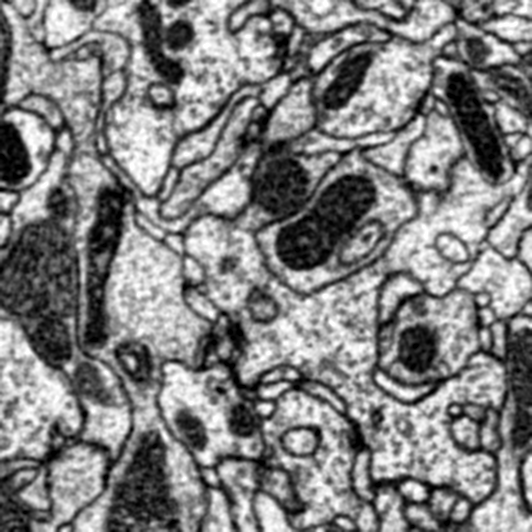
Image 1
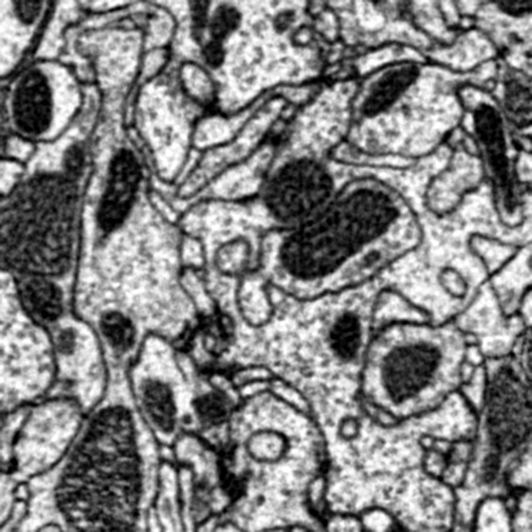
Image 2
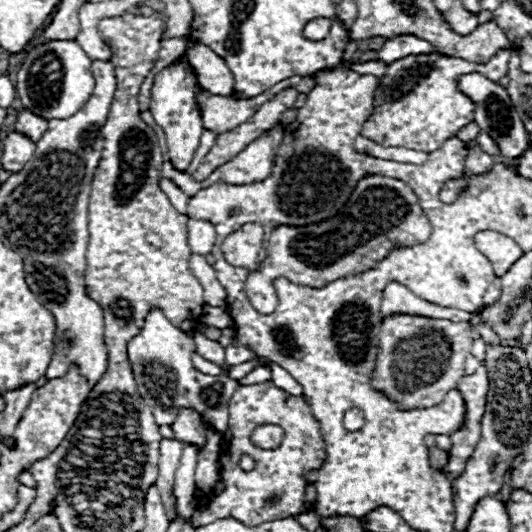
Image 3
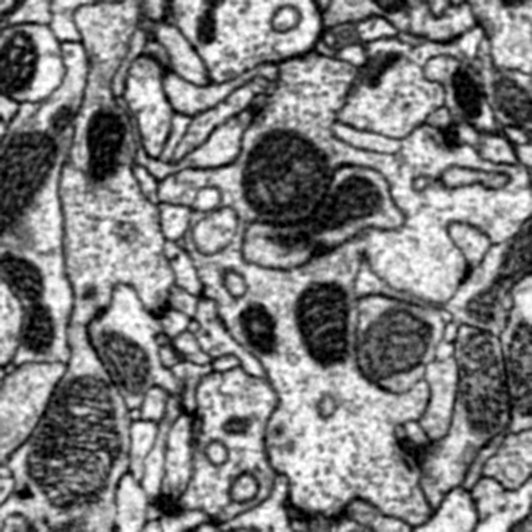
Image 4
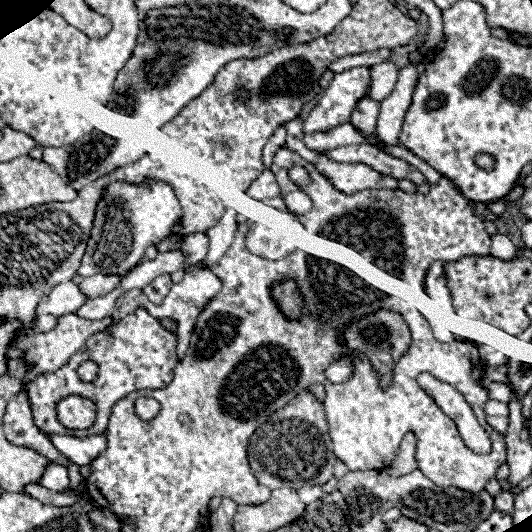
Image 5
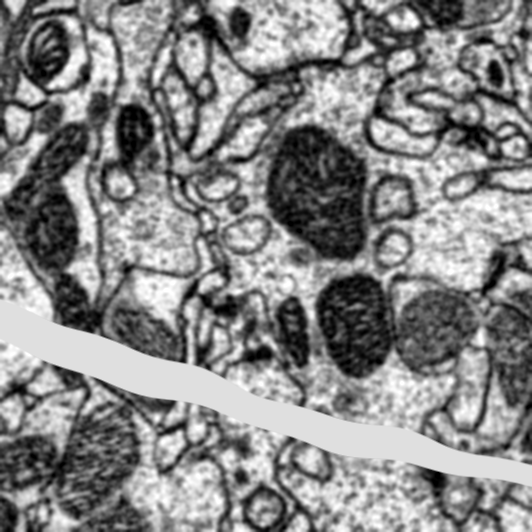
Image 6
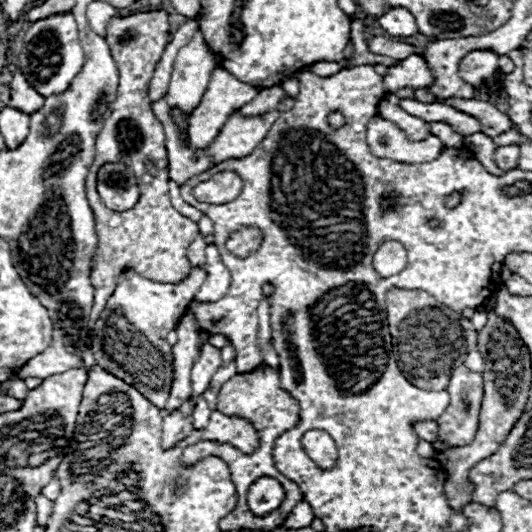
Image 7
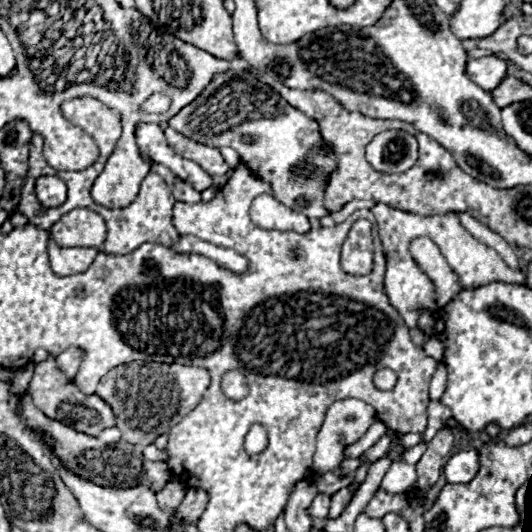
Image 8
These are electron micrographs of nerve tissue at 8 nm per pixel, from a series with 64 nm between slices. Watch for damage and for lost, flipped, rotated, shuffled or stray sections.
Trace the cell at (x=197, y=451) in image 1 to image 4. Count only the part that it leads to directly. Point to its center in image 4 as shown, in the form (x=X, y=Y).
(x=126, y=336)

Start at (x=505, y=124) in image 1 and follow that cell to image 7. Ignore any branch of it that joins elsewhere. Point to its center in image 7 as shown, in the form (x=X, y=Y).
(x=507, y=158)

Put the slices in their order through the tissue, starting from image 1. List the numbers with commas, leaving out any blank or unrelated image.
1, 2, 3, 4, 5, 6, 7, 8

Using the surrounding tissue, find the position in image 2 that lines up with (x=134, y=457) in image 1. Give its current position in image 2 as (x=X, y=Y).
(x=101, y=430)

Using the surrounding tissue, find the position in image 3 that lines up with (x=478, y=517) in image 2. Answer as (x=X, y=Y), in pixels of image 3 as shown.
(x=478, y=515)

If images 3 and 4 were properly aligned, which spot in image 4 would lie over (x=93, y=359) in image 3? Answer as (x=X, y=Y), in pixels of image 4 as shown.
(x=65, y=347)

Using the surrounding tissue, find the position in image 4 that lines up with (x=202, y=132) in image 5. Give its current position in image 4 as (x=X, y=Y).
(x=97, y=238)

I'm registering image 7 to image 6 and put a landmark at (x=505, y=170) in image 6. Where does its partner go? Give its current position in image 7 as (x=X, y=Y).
(x=502, y=181)

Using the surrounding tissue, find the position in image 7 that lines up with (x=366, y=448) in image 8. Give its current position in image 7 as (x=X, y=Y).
(x=407, y=113)

